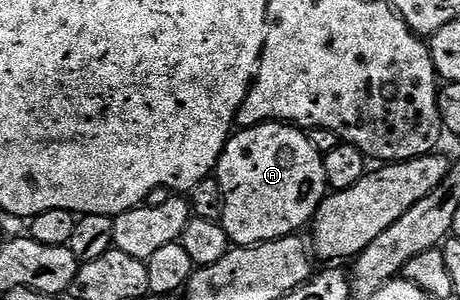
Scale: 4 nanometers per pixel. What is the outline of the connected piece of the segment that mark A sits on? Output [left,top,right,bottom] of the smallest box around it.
[216,122,328,247]

